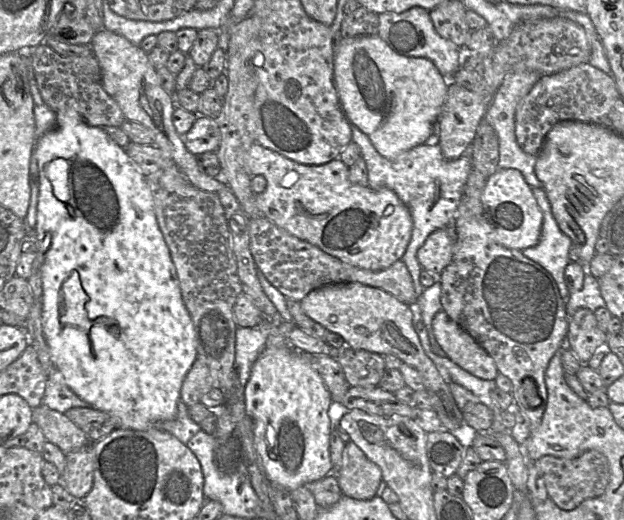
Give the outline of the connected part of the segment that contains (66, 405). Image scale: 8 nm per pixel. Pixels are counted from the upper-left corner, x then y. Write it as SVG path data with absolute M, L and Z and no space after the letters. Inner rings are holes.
M53 368L48 376L42 403L61 413L74 407L91 407L67 385L57 368Z

